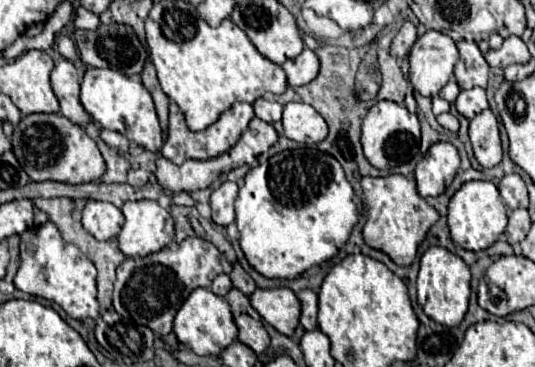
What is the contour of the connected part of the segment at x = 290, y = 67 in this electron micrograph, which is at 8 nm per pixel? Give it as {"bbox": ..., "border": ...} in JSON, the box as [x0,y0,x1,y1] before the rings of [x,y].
{"bbox":[282,48,318,86],"border":[[[304,48],[304,52],[298,58],[286,60],[282,64],[290,86],[304,86],[312,82],[318,76],[318,66],[318,58],[310,48]]]}

